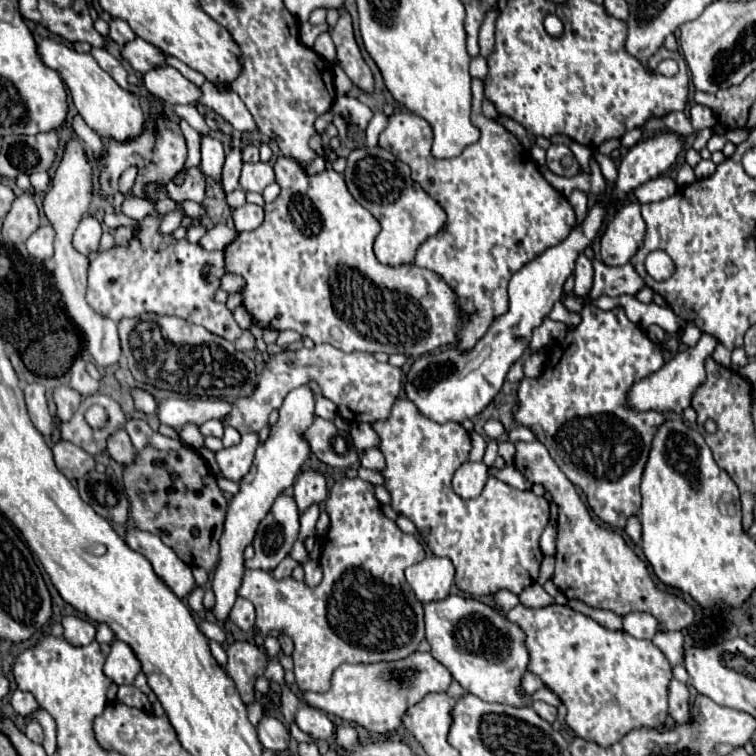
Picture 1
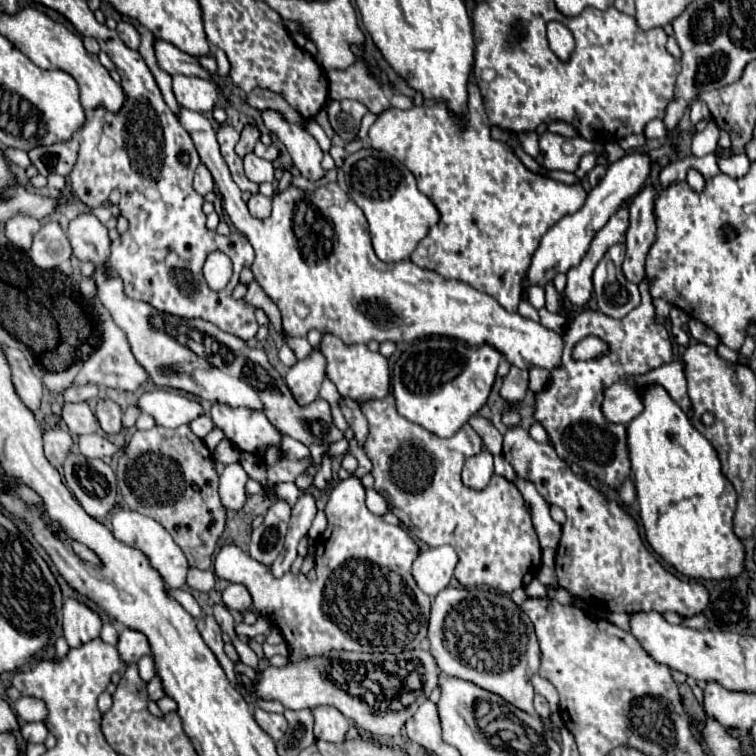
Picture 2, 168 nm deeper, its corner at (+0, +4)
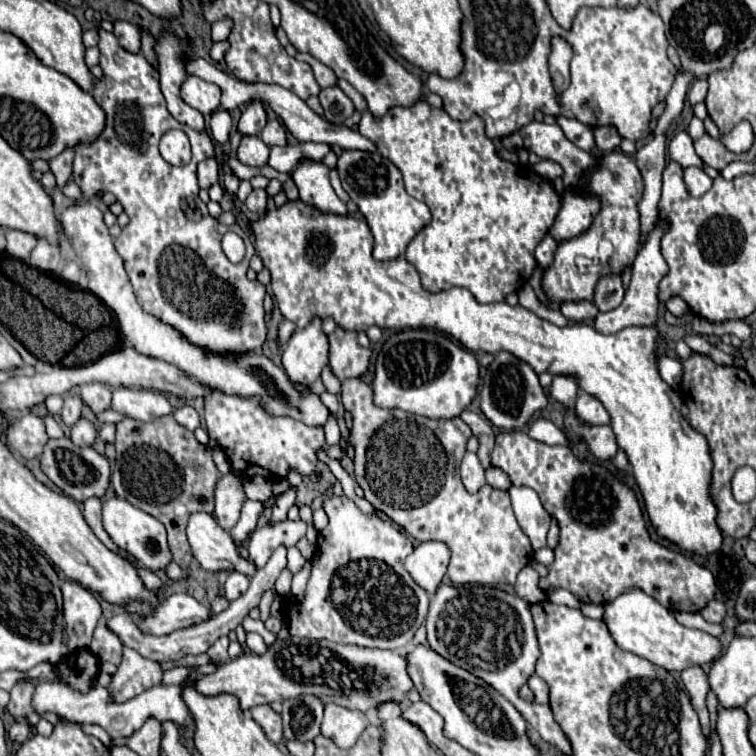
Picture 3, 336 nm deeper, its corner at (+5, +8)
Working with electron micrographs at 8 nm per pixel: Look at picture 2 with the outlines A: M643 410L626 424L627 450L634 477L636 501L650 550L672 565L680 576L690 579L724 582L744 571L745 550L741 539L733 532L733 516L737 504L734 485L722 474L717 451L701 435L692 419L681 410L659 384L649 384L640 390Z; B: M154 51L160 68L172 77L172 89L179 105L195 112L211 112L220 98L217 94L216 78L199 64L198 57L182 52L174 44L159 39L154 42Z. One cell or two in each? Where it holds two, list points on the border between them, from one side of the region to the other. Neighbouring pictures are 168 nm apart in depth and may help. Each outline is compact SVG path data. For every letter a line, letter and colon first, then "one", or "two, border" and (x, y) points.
A: one
B: two, border (172, 77), (180, 73), (209, 79), (214, 83)

